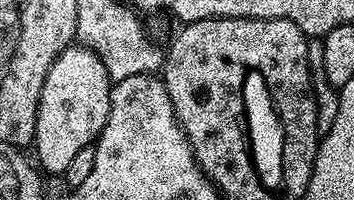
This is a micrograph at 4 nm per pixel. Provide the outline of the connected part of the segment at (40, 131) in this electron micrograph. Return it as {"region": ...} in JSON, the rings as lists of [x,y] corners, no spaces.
{"region":[[[66,47],[57,61],[53,61],[53,69],[49,69],[49,77],[45,77],[45,89],[41,89],[33,144],[34,158],[44,172],[65,173],[74,155],[98,140],[109,117],[112,86],[101,57],[88,47]]]}

